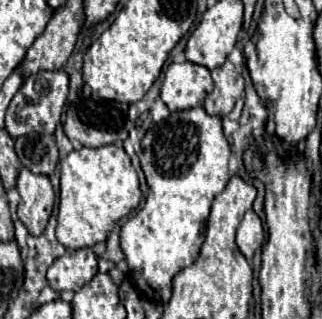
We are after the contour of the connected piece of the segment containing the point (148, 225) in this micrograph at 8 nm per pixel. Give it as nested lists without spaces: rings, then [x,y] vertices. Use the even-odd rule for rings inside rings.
[[[192,107],[184,111],[172,111],[168,119],[154,123],[146,135],[142,137],[140,165],[146,175],[148,195],[144,207],[130,217],[120,229],[122,251],[130,269],[130,277],[140,289],[142,297],[148,301],[168,303],[172,297],[172,277],[192,265],[200,253],[200,245],[204,243],[206,219],[210,215],[212,201],[230,181],[228,159],[230,159],[230,143],[222,131],[222,117],[212,117],[204,111],[204,107]]]

